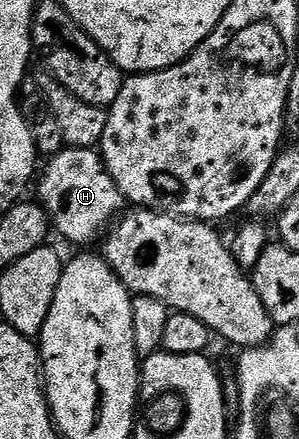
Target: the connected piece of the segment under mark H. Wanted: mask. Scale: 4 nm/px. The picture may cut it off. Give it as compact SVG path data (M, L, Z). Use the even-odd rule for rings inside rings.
M63 147L62 151L49 157L45 164L46 169L43 172L41 169L36 180L37 199L49 214L53 231L59 232L70 244L90 246L123 211L124 201L116 182L107 172L101 155L92 148Z

